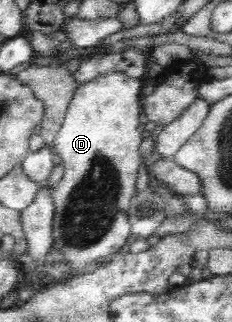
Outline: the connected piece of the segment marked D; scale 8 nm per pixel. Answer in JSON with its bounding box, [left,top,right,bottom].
[51,72,144,272]

